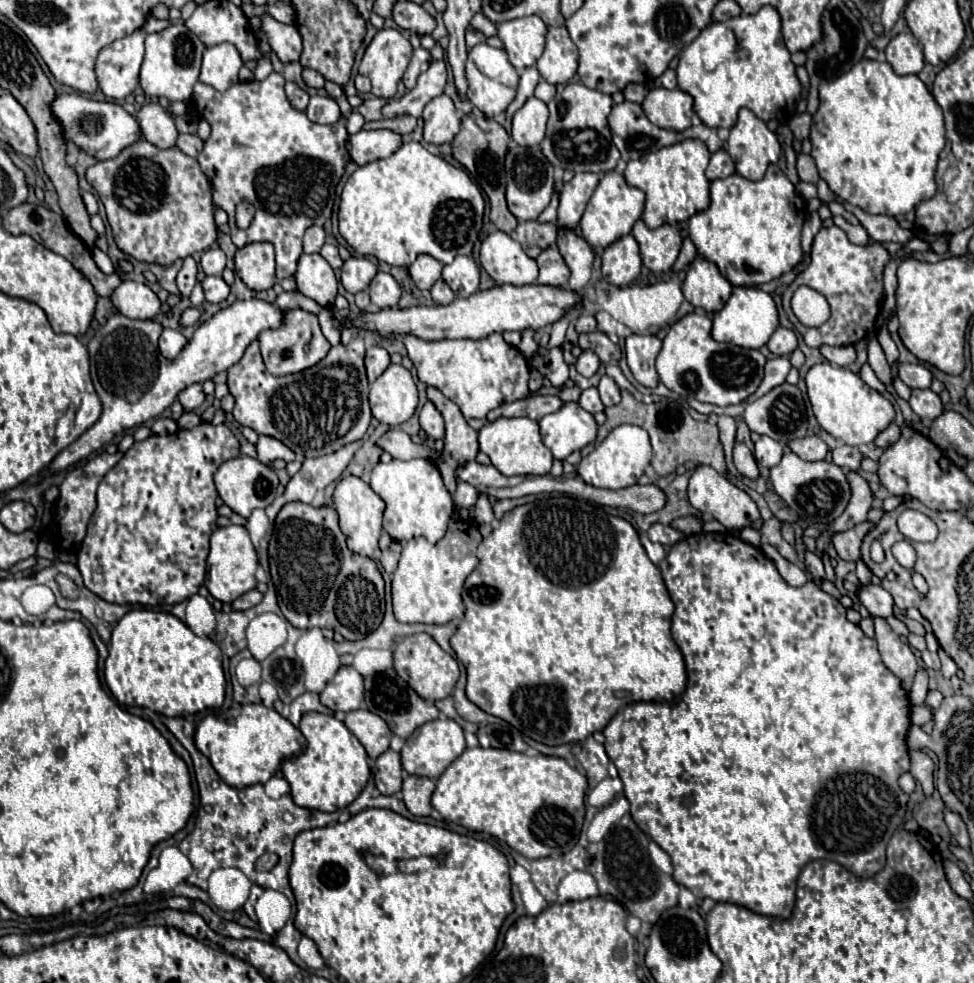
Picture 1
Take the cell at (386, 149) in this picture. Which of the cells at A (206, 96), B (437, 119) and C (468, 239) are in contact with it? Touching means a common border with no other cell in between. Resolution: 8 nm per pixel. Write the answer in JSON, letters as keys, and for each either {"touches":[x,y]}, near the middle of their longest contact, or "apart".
{"A":{"touches":[345,148]},"B":"apart","C":{"touches":[383,157]}}

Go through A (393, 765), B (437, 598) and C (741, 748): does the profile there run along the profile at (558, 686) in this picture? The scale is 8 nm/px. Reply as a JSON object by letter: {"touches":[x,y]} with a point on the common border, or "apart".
{"A":"apart","B":{"touches":[466,578]},"C":{"touches":[678,649]}}

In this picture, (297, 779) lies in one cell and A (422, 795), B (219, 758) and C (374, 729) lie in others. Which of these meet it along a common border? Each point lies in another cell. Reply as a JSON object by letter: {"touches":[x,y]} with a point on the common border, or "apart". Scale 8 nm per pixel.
{"A":"apart","B":{"touches":[301,753]},"C":{"touches":[356,738]}}

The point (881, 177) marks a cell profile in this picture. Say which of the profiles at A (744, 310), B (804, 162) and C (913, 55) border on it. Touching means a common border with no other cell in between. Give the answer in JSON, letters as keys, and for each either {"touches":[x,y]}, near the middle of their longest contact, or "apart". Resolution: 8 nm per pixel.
{"A":"apart","B":{"touches":[815,164]},"C":{"touches":[895,71]}}

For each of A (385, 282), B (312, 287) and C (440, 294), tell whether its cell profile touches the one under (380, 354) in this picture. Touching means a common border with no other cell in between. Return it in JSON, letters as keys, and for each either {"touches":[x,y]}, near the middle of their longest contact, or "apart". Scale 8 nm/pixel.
{"A":"apart","B":"apart","C":"apart"}

